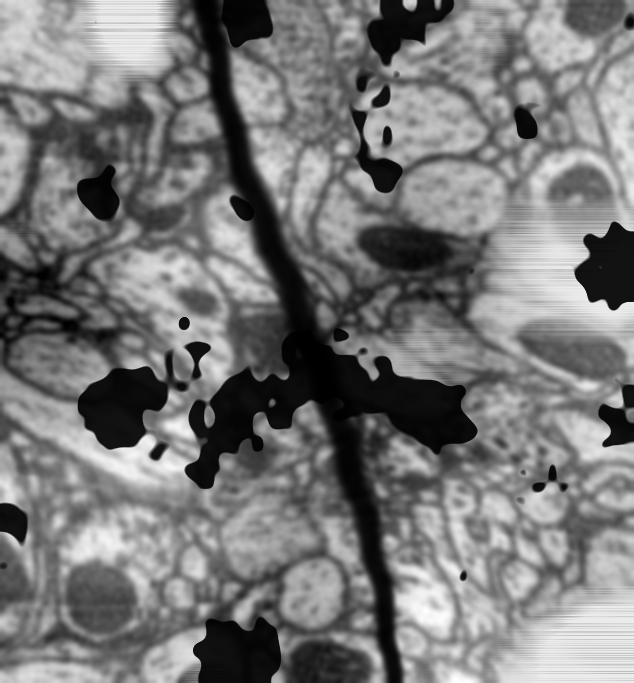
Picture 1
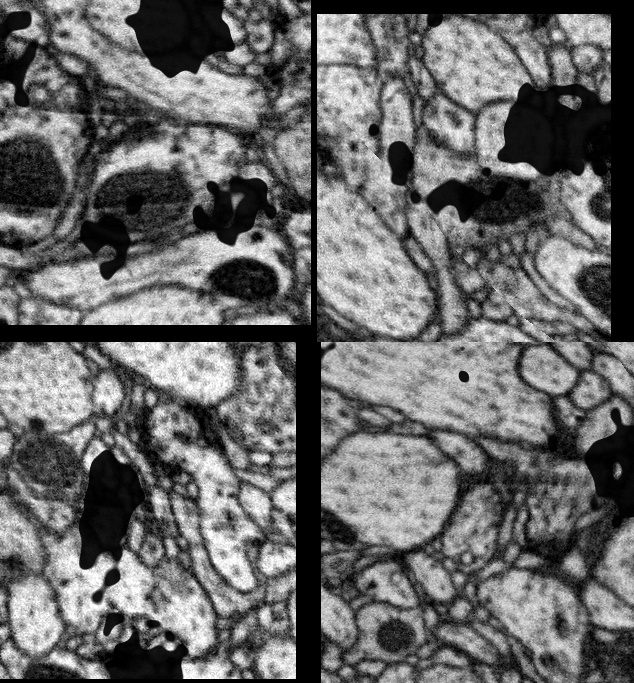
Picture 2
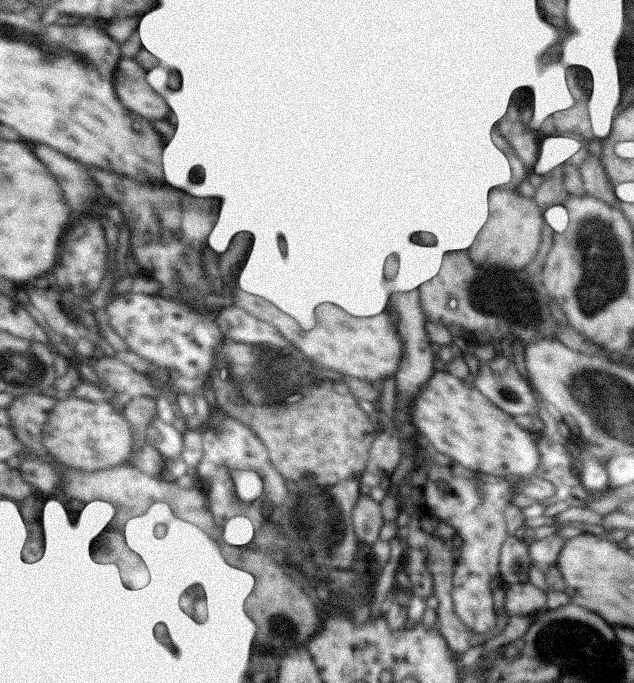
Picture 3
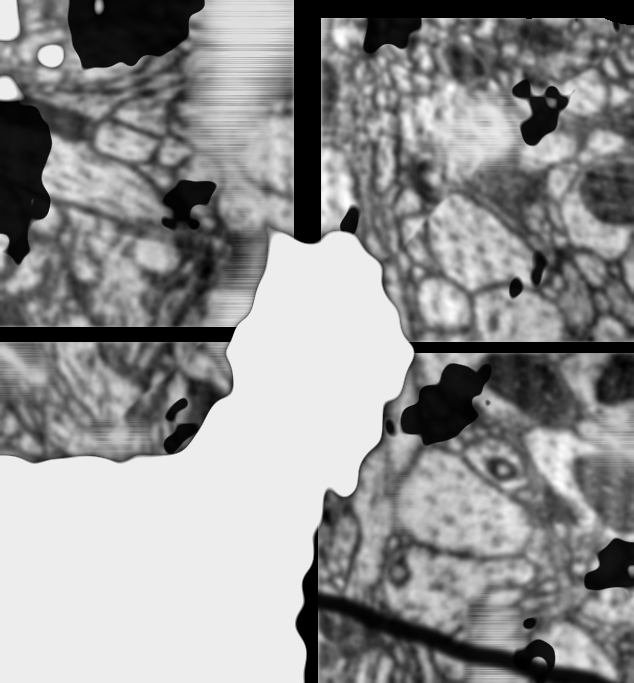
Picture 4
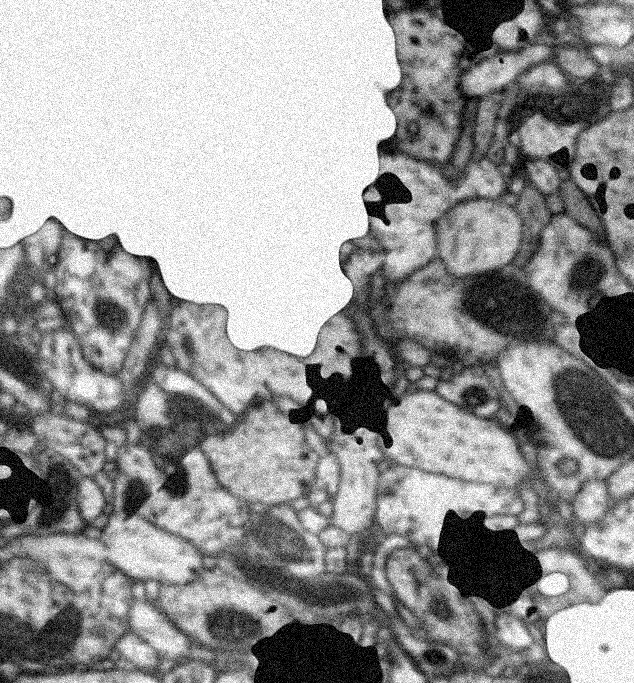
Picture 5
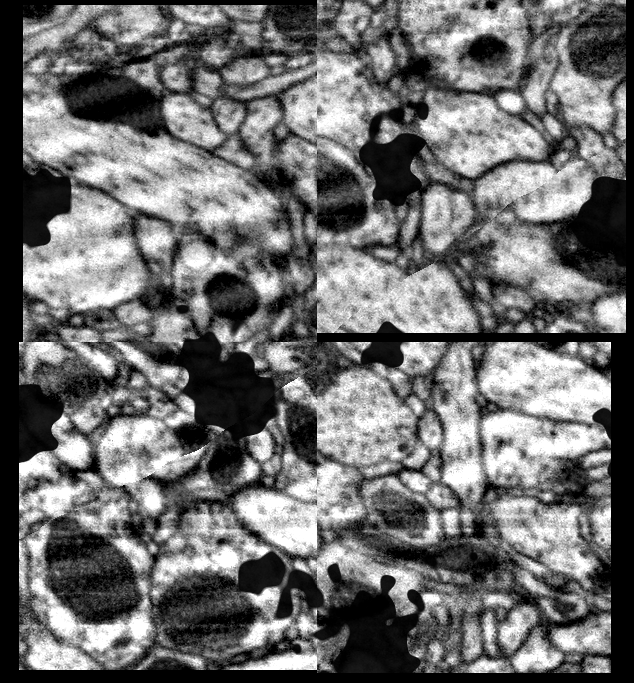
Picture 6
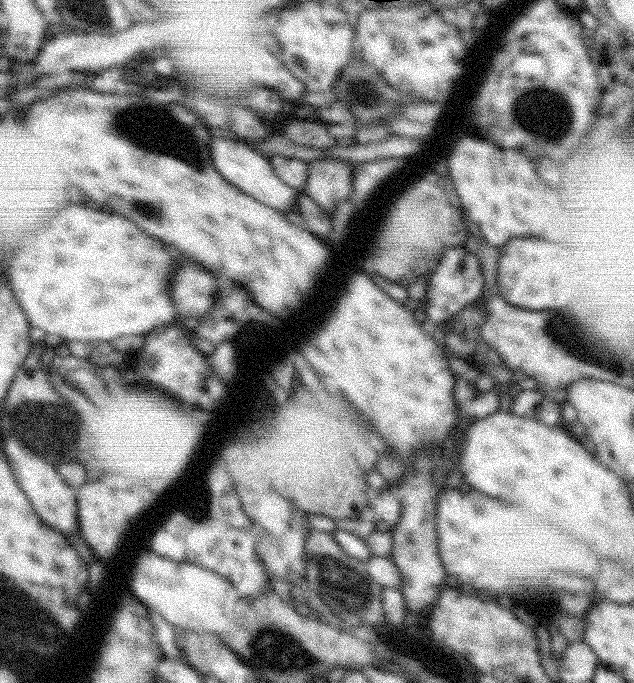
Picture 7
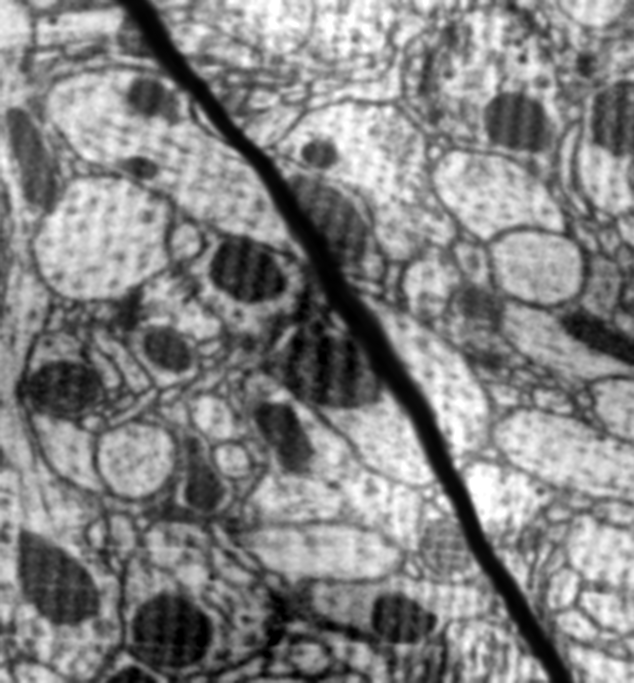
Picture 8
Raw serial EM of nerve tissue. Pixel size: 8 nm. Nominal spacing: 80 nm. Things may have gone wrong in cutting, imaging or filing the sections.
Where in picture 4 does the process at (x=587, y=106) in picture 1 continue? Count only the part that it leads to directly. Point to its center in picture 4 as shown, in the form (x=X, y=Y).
(x=621, y=302)

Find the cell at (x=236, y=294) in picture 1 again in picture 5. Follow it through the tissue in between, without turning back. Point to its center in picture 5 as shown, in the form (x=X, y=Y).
(x=174, y=381)

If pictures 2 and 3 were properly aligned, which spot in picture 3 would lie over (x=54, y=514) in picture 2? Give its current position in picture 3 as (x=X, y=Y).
(x=318, y=575)

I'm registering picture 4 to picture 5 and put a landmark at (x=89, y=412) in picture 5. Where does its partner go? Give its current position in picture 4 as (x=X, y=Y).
(x=98, y=418)

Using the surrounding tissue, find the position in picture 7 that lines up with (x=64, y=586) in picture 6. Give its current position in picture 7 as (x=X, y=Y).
(x=7, y=656)

